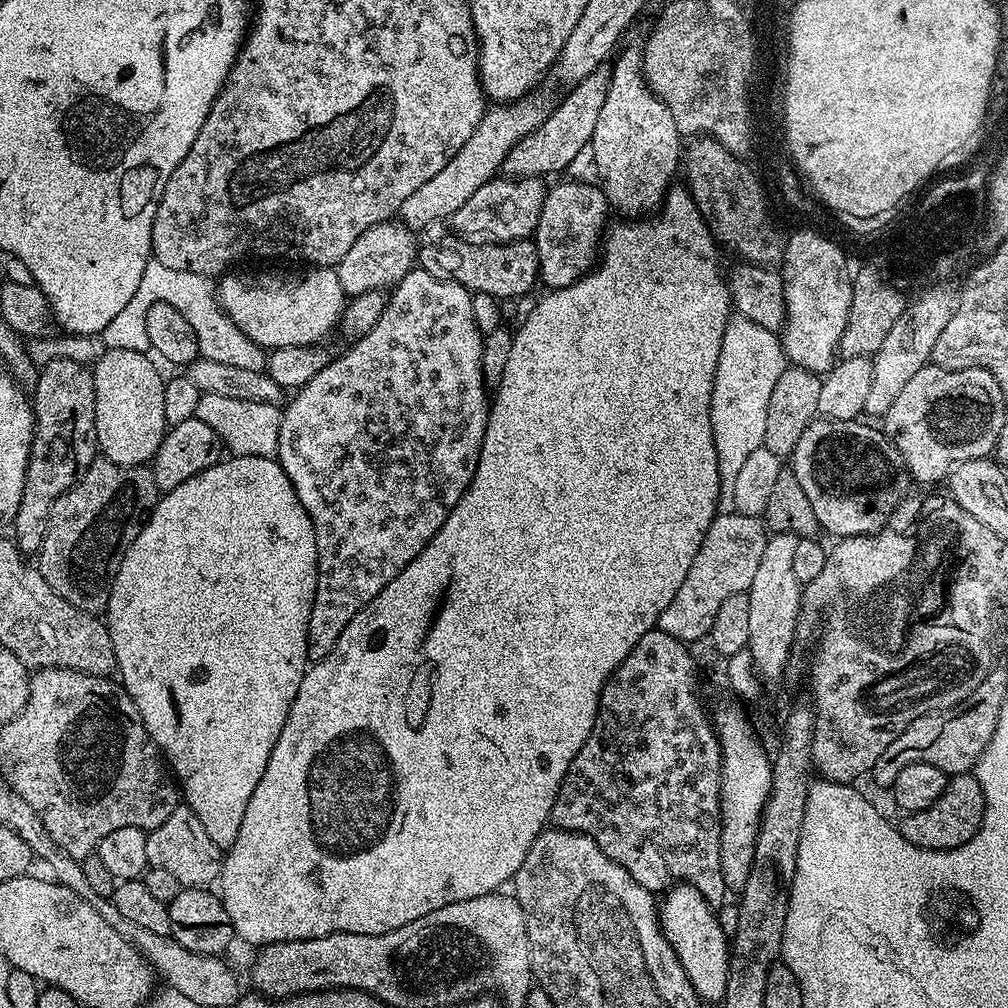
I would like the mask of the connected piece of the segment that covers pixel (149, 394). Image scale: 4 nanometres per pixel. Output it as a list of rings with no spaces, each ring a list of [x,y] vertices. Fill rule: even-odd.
[[[110,348],[92,366],[97,449],[116,465],[141,467],[149,463],[168,429],[164,414],[165,379],[149,358],[145,352]]]

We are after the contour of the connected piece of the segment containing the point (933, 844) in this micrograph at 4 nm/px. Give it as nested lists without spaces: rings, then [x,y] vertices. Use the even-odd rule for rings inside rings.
[[[975,775],[953,776],[949,779],[946,790],[942,792],[942,798],[938,798],[934,806],[907,813],[903,817],[904,821],[899,821],[898,827],[906,842],[914,842],[914,846],[930,850],[950,850],[974,838],[984,817],[984,805],[982,786],[977,782]]]

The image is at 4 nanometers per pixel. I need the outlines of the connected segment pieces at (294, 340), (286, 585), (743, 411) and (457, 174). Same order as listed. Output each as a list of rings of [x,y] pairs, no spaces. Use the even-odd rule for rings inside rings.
[[[304,266],[301,272],[229,271],[218,280],[218,299],[229,316],[265,350],[310,348],[324,342],[346,312],[342,282],[332,266]]]
[[[229,455],[227,458],[221,460],[220,463],[202,470],[202,474],[194,474],[194,478],[182,482],[182,486],[163,493],[160,499],[156,501],[156,507],[148,513],[144,526],[140,529],[138,538],[134,538],[130,550],[126,550],[126,558],[122,558],[122,566],[118,570],[118,574],[112,579],[112,589],[110,590],[110,598],[108,599],[108,607],[106,609],[106,623],[108,625],[108,633],[110,634],[110,642],[114,642],[116,672],[118,673],[119,683],[123,684],[124,689],[130,694],[134,706],[138,706],[138,714],[142,718],[146,730],[152,736],[152,741],[156,744],[156,747],[160,749],[163,759],[166,761],[167,767],[170,769],[173,777],[178,781],[178,788],[182,793],[183,803],[187,807],[192,808],[194,814],[198,814],[198,822],[202,822],[206,834],[210,834],[210,842],[214,842],[214,846],[218,846],[222,850],[227,850],[230,846],[234,846],[234,838],[238,838],[238,829],[242,826],[242,814],[246,814],[246,802],[250,802],[250,794],[254,794],[254,786],[258,786],[258,782],[262,782],[262,774],[266,774],[266,762],[270,762],[270,754],[274,750],[274,746],[278,742],[278,738],[288,721],[290,706],[294,706],[294,698],[302,686],[304,673],[310,667],[308,659],[308,623],[312,617],[312,603],[314,602],[315,593],[316,535],[314,534],[314,526],[308,516],[308,512],[302,506],[302,502],[294,490],[290,478],[284,473],[284,467],[281,466],[279,459],[271,456]]]
[[[739,314],[729,319],[722,334],[722,350],[718,354],[718,370],[714,374],[714,390],[710,406],[710,422],[714,434],[714,446],[718,454],[720,475],[720,512],[734,512],[734,482],[746,458],[754,450],[764,447],[766,438],[766,406],[770,406],[770,394],[782,378],[786,357],[781,337],[758,326],[750,318]]]
[[[532,99],[513,100],[507,106],[489,107],[480,119],[479,128],[470,134],[466,146],[462,146],[462,150],[458,150],[458,154],[454,154],[448,164],[442,166],[434,178],[430,178],[430,182],[422,182],[422,186],[418,186],[418,190],[414,190],[414,194],[402,202],[399,219],[409,228],[419,230],[430,227],[435,220],[447,221],[452,217],[458,206],[462,206],[462,202],[466,202],[466,198],[478,190],[478,186],[493,179],[501,171],[506,154],[510,154],[512,147],[543,122],[546,108]]]

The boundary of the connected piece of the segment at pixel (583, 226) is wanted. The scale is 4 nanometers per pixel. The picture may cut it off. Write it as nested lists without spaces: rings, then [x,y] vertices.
[[[568,180],[553,188],[551,185],[545,191],[534,243],[540,259],[539,279],[543,283],[545,280],[549,289],[565,288],[588,275],[598,260],[598,245],[609,223],[608,212],[610,213],[608,197],[599,183],[579,184],[576,180]]]

